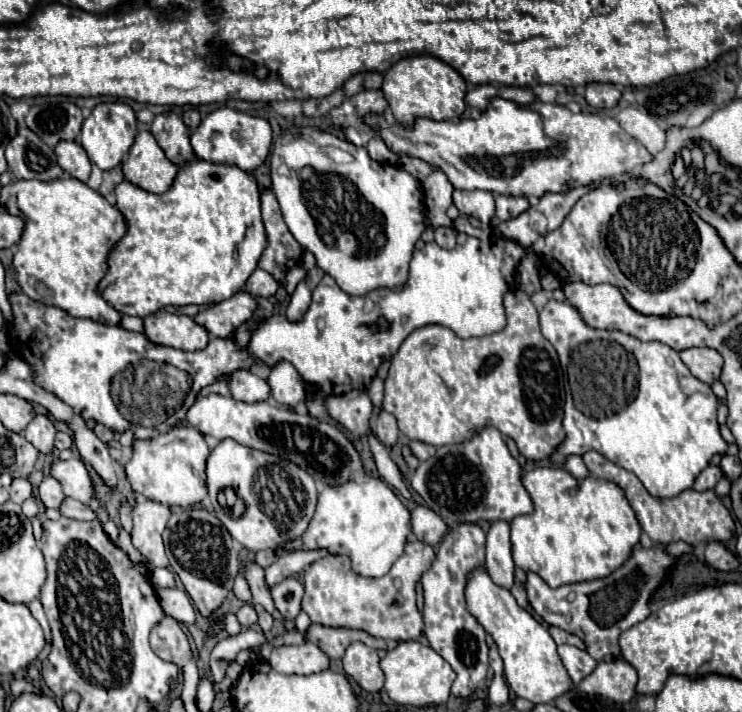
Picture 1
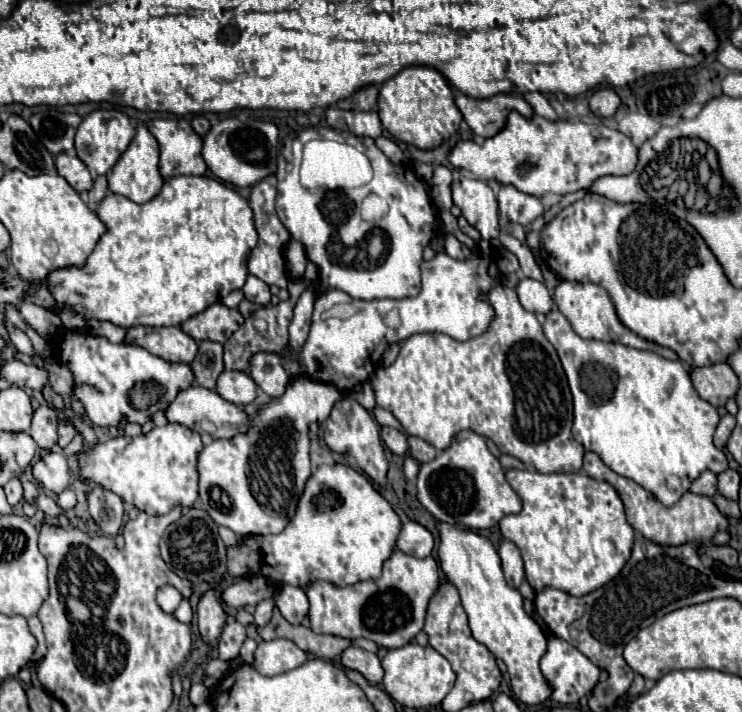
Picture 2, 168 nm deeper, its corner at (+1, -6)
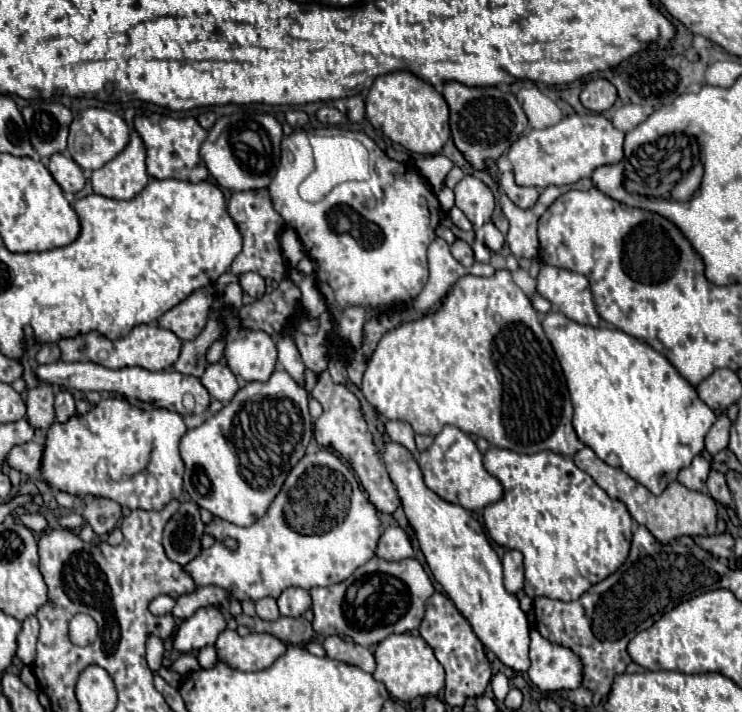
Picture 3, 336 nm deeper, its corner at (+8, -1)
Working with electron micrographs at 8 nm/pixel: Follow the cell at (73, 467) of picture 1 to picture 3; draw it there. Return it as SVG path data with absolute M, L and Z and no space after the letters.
M35 441L15 445L7 453L7 465L21 471L23 475L39 475L41 455L43 455L43 445L39 445Z

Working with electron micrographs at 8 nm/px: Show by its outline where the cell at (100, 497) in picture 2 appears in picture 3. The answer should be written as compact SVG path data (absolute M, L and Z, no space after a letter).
M87 497L83 517L93 527L95 535L103 537L121 519L121 505L111 499L103 499L103 497Z

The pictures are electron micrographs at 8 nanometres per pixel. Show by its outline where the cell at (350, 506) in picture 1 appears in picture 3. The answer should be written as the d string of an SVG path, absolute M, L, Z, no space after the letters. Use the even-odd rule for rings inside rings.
M321 449L313 455L305 455L295 469L289 471L281 491L269 505L267 513L249 527L239 527L219 517L213 517L205 531L217 539L217 543L201 551L193 561L183 565L183 571L195 581L195 585L215 585L239 601L257 603L263 597L277 599L287 587L329 587L345 581L361 563L367 563L379 543L379 515L369 503L355 475L341 463L341 459ZM235 537L239 541L237 551L229 551L221 541Z

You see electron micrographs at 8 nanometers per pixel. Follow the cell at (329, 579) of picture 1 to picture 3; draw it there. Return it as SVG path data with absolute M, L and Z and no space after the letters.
M379 557L369 559L365 565L361 565L349 579L331 585L331 587L315 587L311 589L313 599L313 629L319 635L339 635L339 637L351 637L355 643L363 647L371 647L381 643L391 633L409 633L415 627L419 627L423 615L425 615L425 601L433 595L433 585L421 567L417 559L401 559L401 561L385 561Z

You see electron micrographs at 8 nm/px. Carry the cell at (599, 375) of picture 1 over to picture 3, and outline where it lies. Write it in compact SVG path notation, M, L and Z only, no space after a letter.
M559 311L543 319L543 329L563 367L571 401L575 407L573 427L581 443L589 445L595 455L611 467L623 469L629 477L645 485L653 495L677 479L681 467L687 467L705 445L703 439L715 423L715 413L699 399L697 391L677 373L677 369L645 341L611 327L591 327L575 323Z

